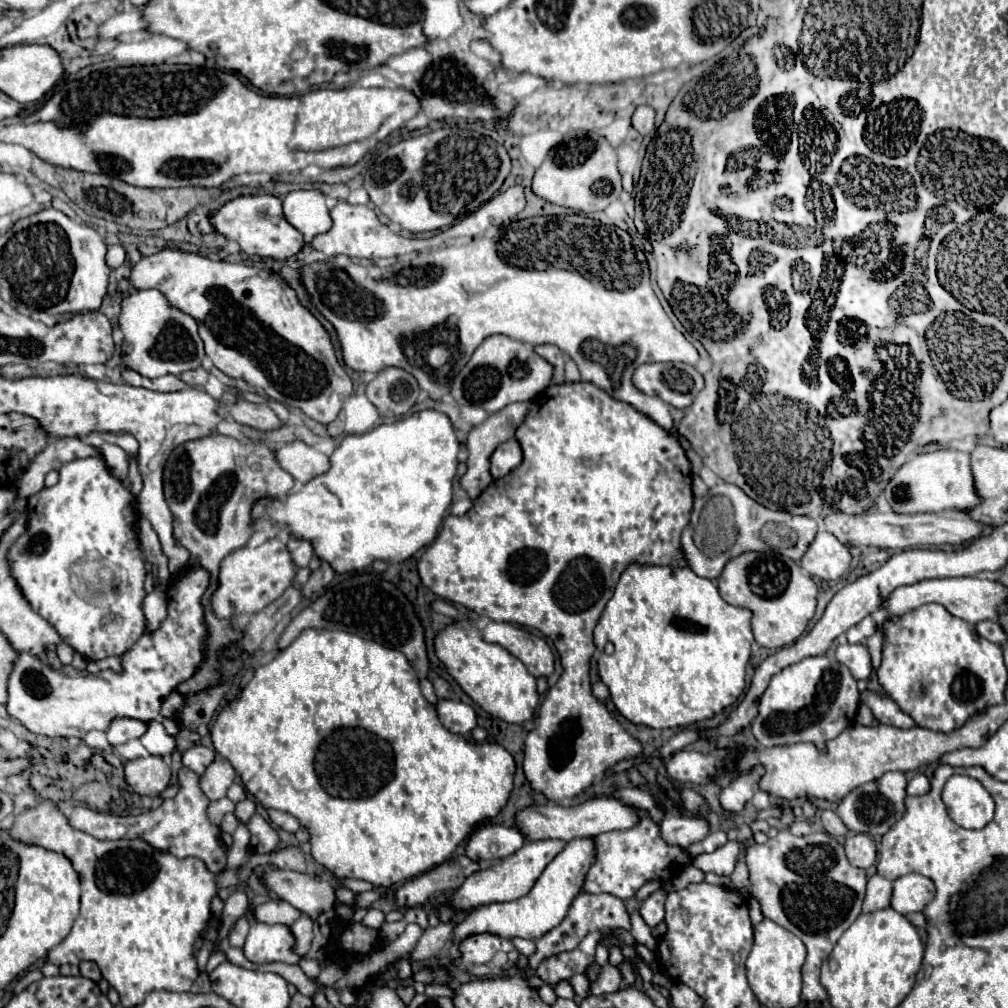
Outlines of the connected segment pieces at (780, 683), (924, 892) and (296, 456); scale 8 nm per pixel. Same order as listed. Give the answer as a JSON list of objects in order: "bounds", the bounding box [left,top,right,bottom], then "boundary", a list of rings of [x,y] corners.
[{"bounds":[752,656,860,750],"boundary":[[[828,656],[804,658],[770,680],[770,686],[760,698],[760,712],[752,722],[752,734],[766,748],[812,742],[824,750],[826,740],[836,738],[850,726],[852,718],[856,718],[858,704],[860,694],[856,680],[844,664],[830,660]]]},{"bounds":[892,874,936,914],"boundary":[[[906,874],[894,882],[892,908],[900,914],[922,912],[936,894],[934,882],[922,874]]]},{"bounds":[276,442,328,484],"boundary":[[[292,442],[286,446],[280,446],[276,450],[276,458],[280,466],[294,476],[294,480],[306,484],[308,480],[328,472],[328,456],[314,450],[312,446],[306,446],[304,442]]]}]

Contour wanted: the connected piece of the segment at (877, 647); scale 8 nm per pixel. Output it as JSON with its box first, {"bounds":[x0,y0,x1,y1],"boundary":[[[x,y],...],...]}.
{"bounds":[866,630,882,670],"boundary":[[[878,630],[874,636],[868,638],[866,648],[868,648],[870,658],[872,658],[872,668],[878,670],[878,666],[880,666],[880,656],[882,656],[882,632],[880,632],[880,630]]]}

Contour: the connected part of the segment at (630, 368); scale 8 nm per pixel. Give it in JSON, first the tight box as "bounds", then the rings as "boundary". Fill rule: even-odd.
{"bounds":[300,238,698,430],"boundary":[[[474,238],[470,244],[466,246],[448,246],[448,248],[440,248],[434,252],[422,252],[422,254],[412,254],[410,260],[406,260],[404,264],[396,262],[392,266],[360,266],[354,262],[346,262],[346,264],[336,264],[336,260],[328,260],[328,262],[312,262],[312,264],[304,264],[300,268],[300,282],[304,286],[304,290],[310,294],[312,304],[318,308],[318,312],[334,326],[336,334],[338,334],[338,342],[342,346],[342,360],[348,368],[356,370],[356,372],[380,372],[386,366],[396,366],[396,368],[404,368],[408,370],[420,384],[422,390],[426,390],[434,400],[438,400],[440,396],[450,392],[450,382],[454,380],[454,376],[464,368],[464,364],[470,360],[470,356],[474,354],[474,350],[480,346],[480,342],[492,334],[504,334],[510,336],[518,342],[526,342],[532,346],[540,346],[540,344],[552,344],[558,346],[564,354],[568,354],[580,374],[582,374],[582,382],[592,382],[598,388],[602,388],[606,394],[610,394],[616,400],[622,400],[630,406],[634,406],[638,412],[646,414],[648,418],[652,418],[660,428],[670,430],[672,428],[672,418],[668,412],[668,404],[662,402],[656,396],[646,396],[644,392],[636,390],[636,386],[632,384],[632,374],[640,364],[648,364],[648,362],[686,362],[686,364],[696,364],[698,362],[698,352],[696,348],[682,336],[682,332],[678,332],[672,324],[672,320],[666,316],[664,308],[660,306],[656,294],[652,286],[650,286],[648,276],[644,272],[642,284],[626,290],[626,292],[618,292],[618,290],[608,290],[604,286],[596,286],[594,282],[588,282],[588,278],[580,276],[578,272],[568,272],[568,270],[558,270],[558,268],[548,268],[548,270],[522,270],[522,268],[512,268],[508,264],[504,264],[496,252],[496,240],[490,238]]]}

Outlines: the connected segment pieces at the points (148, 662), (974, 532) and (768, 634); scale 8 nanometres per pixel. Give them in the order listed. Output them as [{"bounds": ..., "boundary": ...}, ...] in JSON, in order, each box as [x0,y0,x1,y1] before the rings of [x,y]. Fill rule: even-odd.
[{"bounds":[6,568,210,738],"boundary":[[[190,568],[184,574],[180,574],[168,588],[168,616],[162,620],[160,628],[154,632],[146,632],[138,638],[138,642],[126,650],[120,660],[122,660],[122,670],[100,670],[96,674],[90,674],[86,670],[76,670],[72,666],[62,666],[62,668],[52,668],[46,660],[32,656],[28,652],[16,652],[18,658],[14,662],[14,668],[10,672],[10,700],[6,704],[6,710],[12,718],[18,718],[28,730],[44,736],[60,736],[60,738],[84,738],[90,730],[108,730],[110,722],[114,718],[136,718],[142,722],[150,722],[158,718],[160,706],[164,698],[180,682],[186,682],[192,678],[206,652],[206,640],[208,640],[208,628],[204,622],[204,608],[200,598],[204,596],[206,588],[210,584],[210,574],[204,568]]]},{"bounds":[824,512,982,548],"boundary":[[[834,512],[824,518],[824,528],[834,534],[844,546],[876,546],[876,548],[914,548],[926,544],[964,544],[976,538],[982,528],[966,512],[940,512],[940,514],[844,514]]]},{"bounds":[716,552,816,648],"boundary":[[[744,552],[732,558],[724,566],[716,586],[728,604],[752,612],[754,640],[764,648],[784,648],[796,642],[816,610],[816,582],[804,574],[796,562],[778,552]]]}]

